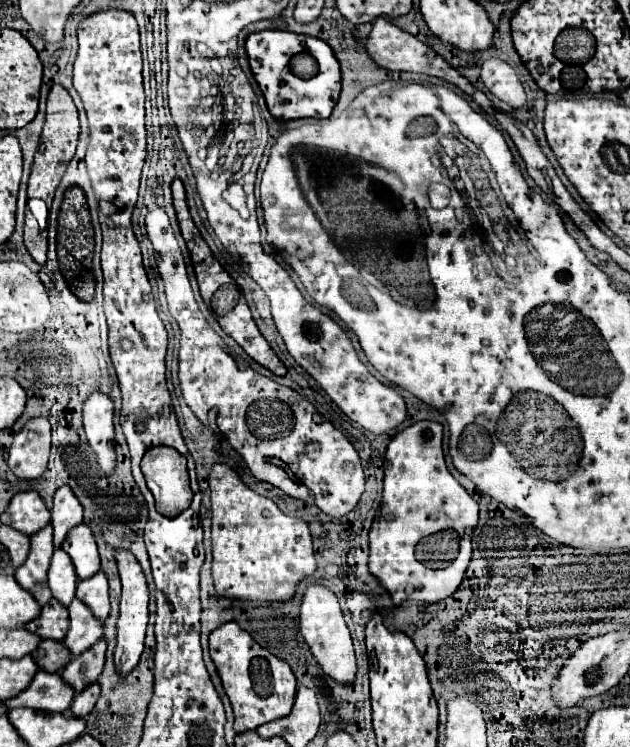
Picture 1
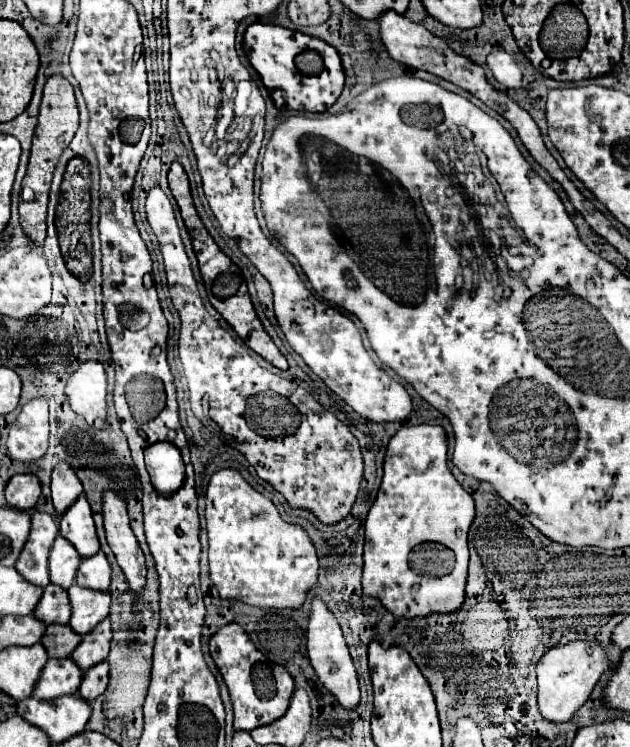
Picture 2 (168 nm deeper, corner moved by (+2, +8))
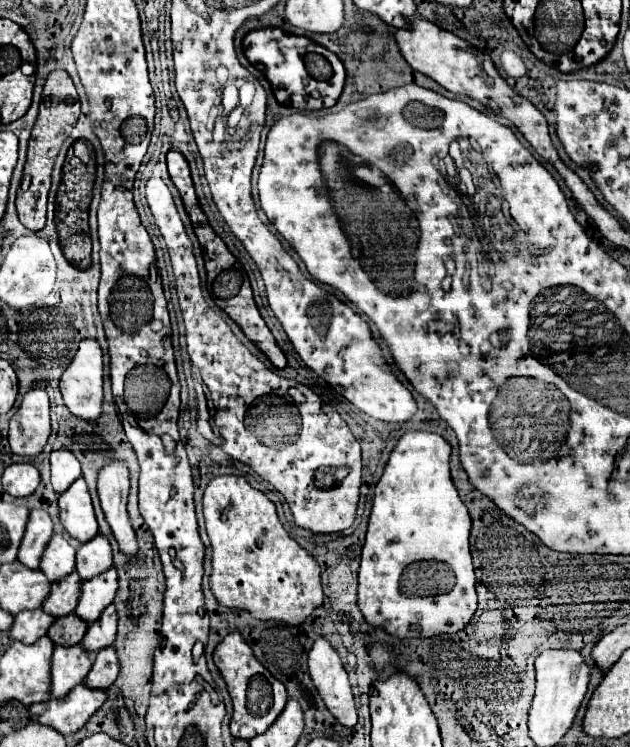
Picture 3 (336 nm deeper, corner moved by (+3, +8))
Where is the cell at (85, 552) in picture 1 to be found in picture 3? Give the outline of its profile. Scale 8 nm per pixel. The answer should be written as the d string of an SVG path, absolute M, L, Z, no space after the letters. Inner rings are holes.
M79 477L65 493L59 495L59 509L61 523L73 539L85 543L97 535L97 521L83 477Z

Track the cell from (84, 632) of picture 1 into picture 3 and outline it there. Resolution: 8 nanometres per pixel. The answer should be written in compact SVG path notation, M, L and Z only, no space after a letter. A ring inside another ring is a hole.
M105 571L103 575L97 575L89 581L81 583L81 595L79 603L75 607L75 615L81 617L85 623L93 623L99 619L103 609L113 603L113 597L117 593L117 571Z

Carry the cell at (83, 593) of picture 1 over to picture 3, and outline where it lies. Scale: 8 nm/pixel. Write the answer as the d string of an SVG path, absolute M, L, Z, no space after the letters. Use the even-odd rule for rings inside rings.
M103 535L93 537L89 543L83 543L77 551L77 573L83 581L93 579L113 567L111 545Z

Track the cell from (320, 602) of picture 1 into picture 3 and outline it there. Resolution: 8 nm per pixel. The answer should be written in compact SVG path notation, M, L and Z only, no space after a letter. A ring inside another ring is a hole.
M317 637L309 651L309 675L333 717L341 725L353 727L357 723L357 707L349 675L327 637Z

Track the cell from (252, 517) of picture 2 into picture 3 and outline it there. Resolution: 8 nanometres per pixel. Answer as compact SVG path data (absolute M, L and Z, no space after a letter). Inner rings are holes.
M219 475L215 477L203 495L203 515L207 523L207 535L213 547L213 571L211 591L215 599L229 609L247 609L255 619L285 621L289 625L303 623L315 607L323 601L323 589L319 579L319 563L283 529L277 519L275 505L257 489L253 489L245 477Z

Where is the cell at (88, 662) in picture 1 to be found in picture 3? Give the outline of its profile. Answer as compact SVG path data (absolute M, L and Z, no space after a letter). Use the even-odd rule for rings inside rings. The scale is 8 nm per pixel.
M109 605L103 615L89 625L83 641L81 641L81 647L87 651L87 653L95 653L95 651L101 651L109 645L113 645L115 641L115 633L117 633L117 613L115 613L115 607Z

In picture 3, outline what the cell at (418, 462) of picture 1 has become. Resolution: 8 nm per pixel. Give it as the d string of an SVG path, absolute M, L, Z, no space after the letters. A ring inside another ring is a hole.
M409 431L405 433L395 449L389 455L385 465L385 473L381 475L375 497L373 497L373 511L369 517L367 539L361 553L361 567L359 567L359 609L365 619L375 625L383 627L387 633L395 637L433 637L437 633L455 633L461 631L473 617L477 609L477 595L475 595L475 573L469 553L469 531L471 531L471 517L465 503L459 499L459 493L449 475L449 455L451 445L437 433L429 431ZM423 559L439 559L453 567L457 583L449 593L429 595L429 597L409 597L401 593L401 573L413 561Z

